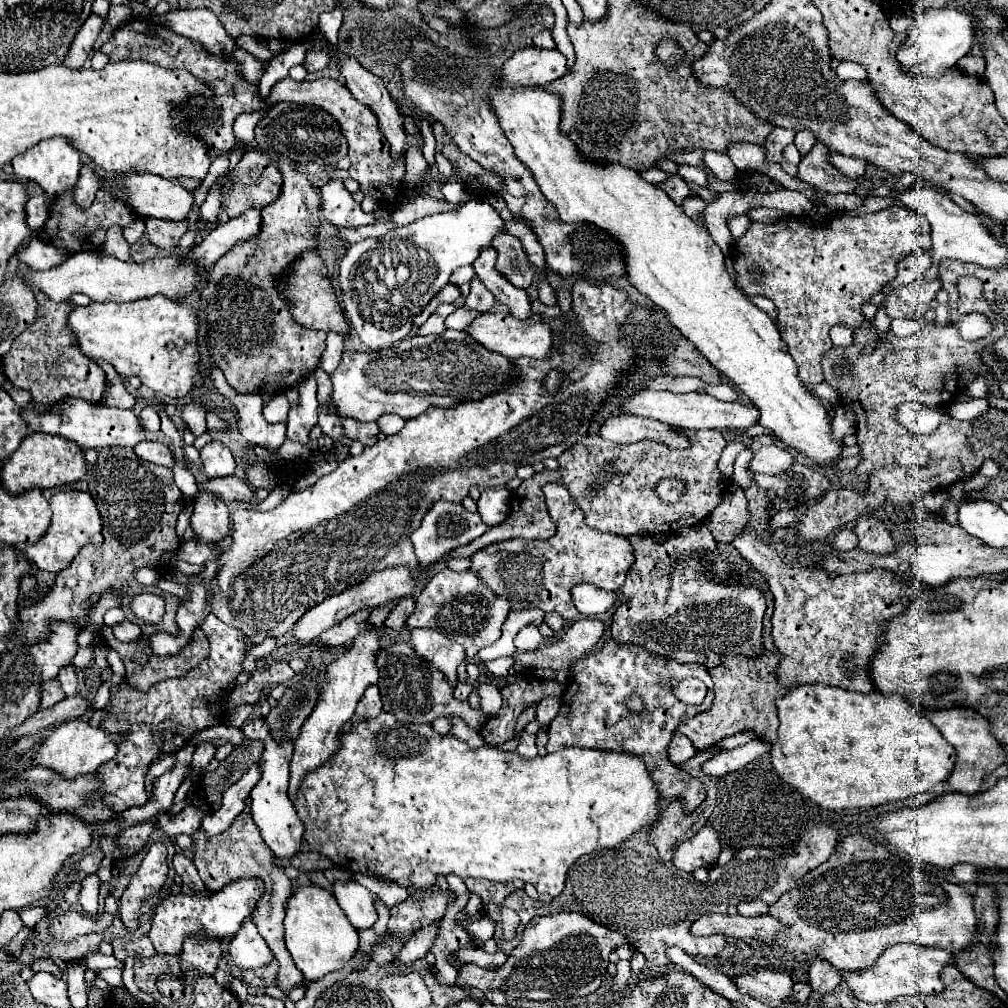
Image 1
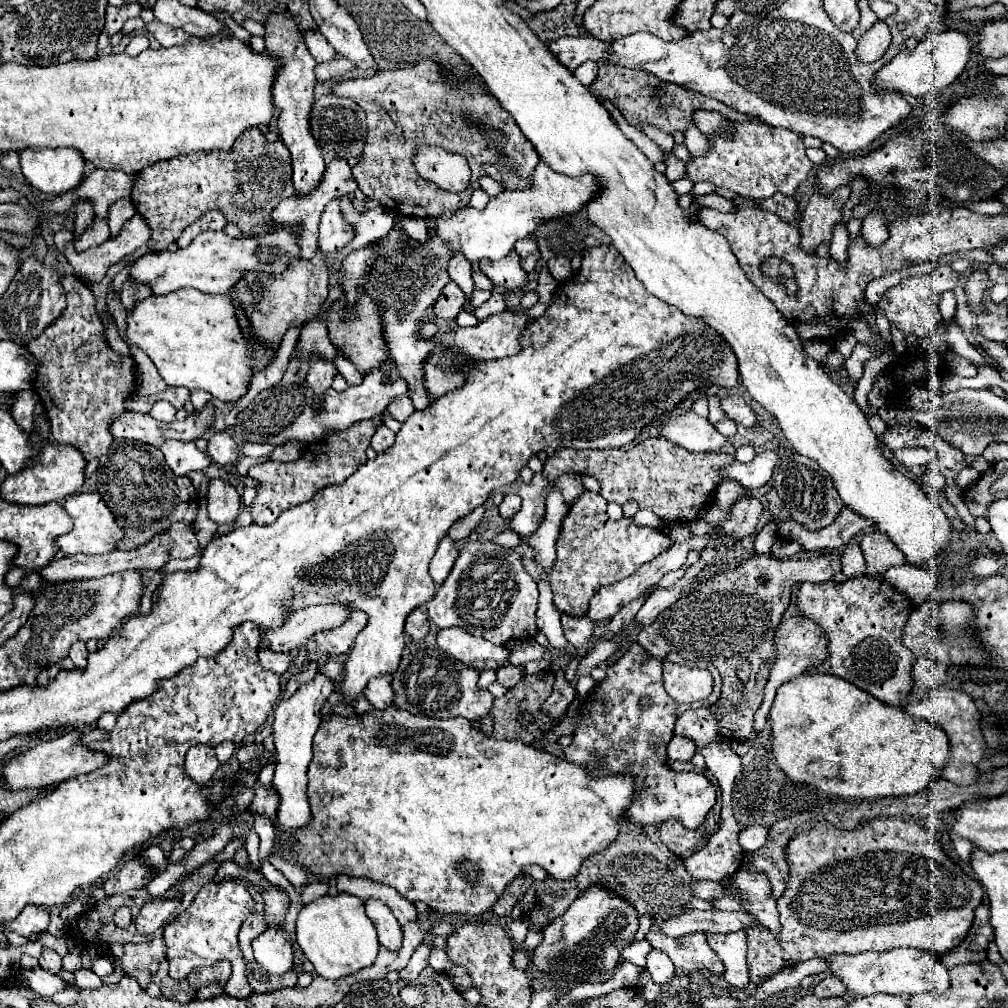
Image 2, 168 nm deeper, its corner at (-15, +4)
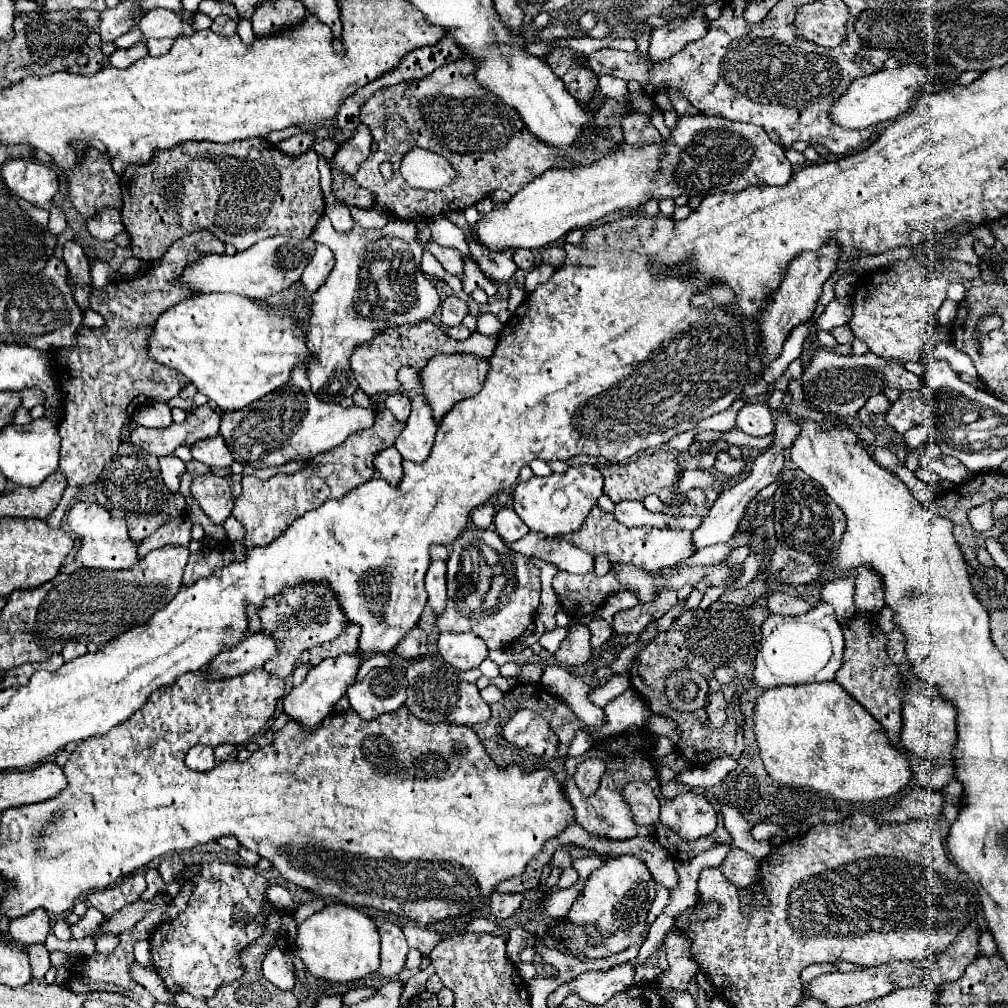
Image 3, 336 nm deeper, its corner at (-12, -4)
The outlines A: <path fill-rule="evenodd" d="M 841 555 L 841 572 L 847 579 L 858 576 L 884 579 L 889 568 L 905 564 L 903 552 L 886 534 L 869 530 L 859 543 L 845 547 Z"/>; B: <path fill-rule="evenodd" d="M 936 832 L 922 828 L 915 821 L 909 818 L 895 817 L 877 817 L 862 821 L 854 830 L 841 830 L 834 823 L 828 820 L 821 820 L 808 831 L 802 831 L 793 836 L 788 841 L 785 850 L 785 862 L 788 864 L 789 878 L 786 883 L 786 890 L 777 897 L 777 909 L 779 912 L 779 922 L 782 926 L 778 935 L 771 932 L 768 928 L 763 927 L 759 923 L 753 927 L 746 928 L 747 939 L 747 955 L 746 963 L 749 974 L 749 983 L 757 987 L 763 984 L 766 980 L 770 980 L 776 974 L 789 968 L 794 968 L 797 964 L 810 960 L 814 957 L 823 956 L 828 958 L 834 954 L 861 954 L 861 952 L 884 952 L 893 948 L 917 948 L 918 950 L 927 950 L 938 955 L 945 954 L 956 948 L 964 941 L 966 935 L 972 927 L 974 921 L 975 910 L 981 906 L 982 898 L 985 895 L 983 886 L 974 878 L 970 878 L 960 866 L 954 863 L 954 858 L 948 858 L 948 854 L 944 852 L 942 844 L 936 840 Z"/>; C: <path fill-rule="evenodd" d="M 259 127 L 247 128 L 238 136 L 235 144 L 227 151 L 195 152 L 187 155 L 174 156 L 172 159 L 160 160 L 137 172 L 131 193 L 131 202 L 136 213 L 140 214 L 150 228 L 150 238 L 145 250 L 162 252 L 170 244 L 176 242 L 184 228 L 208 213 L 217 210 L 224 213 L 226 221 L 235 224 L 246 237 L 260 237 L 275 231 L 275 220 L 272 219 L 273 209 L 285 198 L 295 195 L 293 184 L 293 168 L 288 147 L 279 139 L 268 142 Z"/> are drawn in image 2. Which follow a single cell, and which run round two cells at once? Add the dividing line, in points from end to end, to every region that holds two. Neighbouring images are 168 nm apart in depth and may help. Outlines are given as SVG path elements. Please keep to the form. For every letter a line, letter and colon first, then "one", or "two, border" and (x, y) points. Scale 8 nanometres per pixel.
A: two, border (859, 543), (858, 547), (863, 555), (865, 564), (865, 574)
B: one
C: one

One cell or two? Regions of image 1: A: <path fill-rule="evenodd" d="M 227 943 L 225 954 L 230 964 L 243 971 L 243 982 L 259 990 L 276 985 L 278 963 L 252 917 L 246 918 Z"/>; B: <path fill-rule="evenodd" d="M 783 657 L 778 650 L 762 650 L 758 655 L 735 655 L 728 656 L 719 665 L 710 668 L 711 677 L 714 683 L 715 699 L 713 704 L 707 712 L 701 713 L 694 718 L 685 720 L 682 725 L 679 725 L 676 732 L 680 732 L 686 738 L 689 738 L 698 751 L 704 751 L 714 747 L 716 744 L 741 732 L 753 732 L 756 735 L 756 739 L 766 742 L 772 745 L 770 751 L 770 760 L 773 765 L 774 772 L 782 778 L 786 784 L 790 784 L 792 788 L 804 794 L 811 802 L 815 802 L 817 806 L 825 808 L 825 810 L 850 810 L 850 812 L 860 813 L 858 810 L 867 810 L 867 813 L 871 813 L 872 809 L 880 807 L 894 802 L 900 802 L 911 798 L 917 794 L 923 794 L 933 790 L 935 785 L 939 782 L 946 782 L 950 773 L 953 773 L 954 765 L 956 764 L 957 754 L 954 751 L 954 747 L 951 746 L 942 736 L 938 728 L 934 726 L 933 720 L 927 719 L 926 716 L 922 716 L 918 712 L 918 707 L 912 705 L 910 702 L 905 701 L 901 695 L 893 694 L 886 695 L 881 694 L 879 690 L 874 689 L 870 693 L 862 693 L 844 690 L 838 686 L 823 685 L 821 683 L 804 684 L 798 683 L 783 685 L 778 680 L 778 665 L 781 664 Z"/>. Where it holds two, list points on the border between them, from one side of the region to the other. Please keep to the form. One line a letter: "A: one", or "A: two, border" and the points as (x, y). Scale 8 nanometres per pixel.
A: two, border (273, 959), (261, 967), (242, 970)
B: two, border (800, 685), (789, 690), (775, 701), (779, 722), (775, 741), (771, 744)

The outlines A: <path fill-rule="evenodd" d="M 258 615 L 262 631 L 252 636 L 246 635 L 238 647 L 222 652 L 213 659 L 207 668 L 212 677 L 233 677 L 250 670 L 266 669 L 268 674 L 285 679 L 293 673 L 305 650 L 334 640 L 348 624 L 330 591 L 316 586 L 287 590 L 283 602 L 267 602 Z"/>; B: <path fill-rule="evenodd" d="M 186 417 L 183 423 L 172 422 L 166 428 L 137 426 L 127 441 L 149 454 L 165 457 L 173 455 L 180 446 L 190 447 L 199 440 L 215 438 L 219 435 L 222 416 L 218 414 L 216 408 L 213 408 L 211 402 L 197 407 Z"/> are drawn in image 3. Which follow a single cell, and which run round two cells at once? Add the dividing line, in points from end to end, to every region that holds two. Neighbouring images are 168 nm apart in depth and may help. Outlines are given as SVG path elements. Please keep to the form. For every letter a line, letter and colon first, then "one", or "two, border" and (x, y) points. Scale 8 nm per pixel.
A: two, border (262, 631), (269, 632), (279, 642), (279, 651), (263, 665), (264, 668)
B: one

